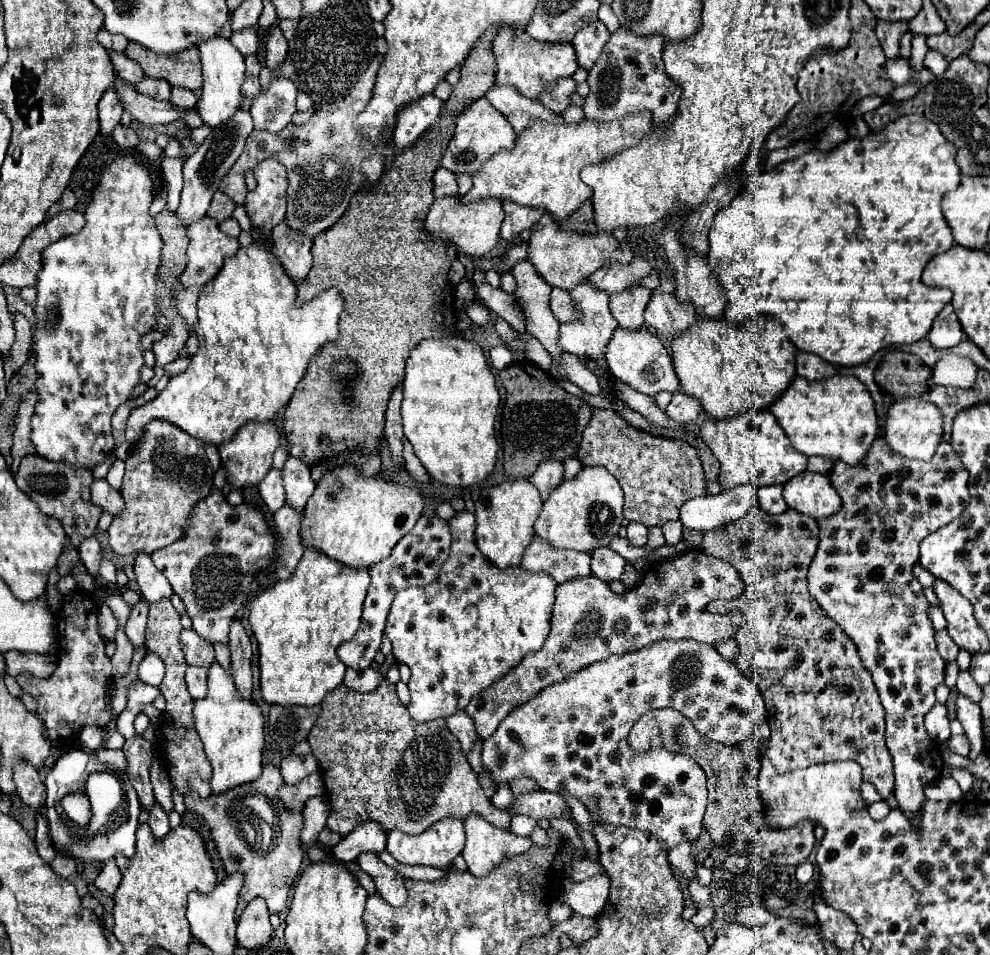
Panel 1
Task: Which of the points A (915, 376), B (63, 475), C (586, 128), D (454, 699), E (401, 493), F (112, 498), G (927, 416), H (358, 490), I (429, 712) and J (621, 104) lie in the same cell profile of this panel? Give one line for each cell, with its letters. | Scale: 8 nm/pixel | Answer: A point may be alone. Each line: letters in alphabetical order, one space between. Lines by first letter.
A
B
C
D I
E H
F
G
J

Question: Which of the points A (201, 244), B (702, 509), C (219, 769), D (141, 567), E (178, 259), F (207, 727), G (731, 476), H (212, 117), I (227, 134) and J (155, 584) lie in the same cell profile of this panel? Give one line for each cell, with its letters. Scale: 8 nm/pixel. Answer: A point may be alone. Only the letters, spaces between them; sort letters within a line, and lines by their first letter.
A
B
C F
D J
E
G
H
I

